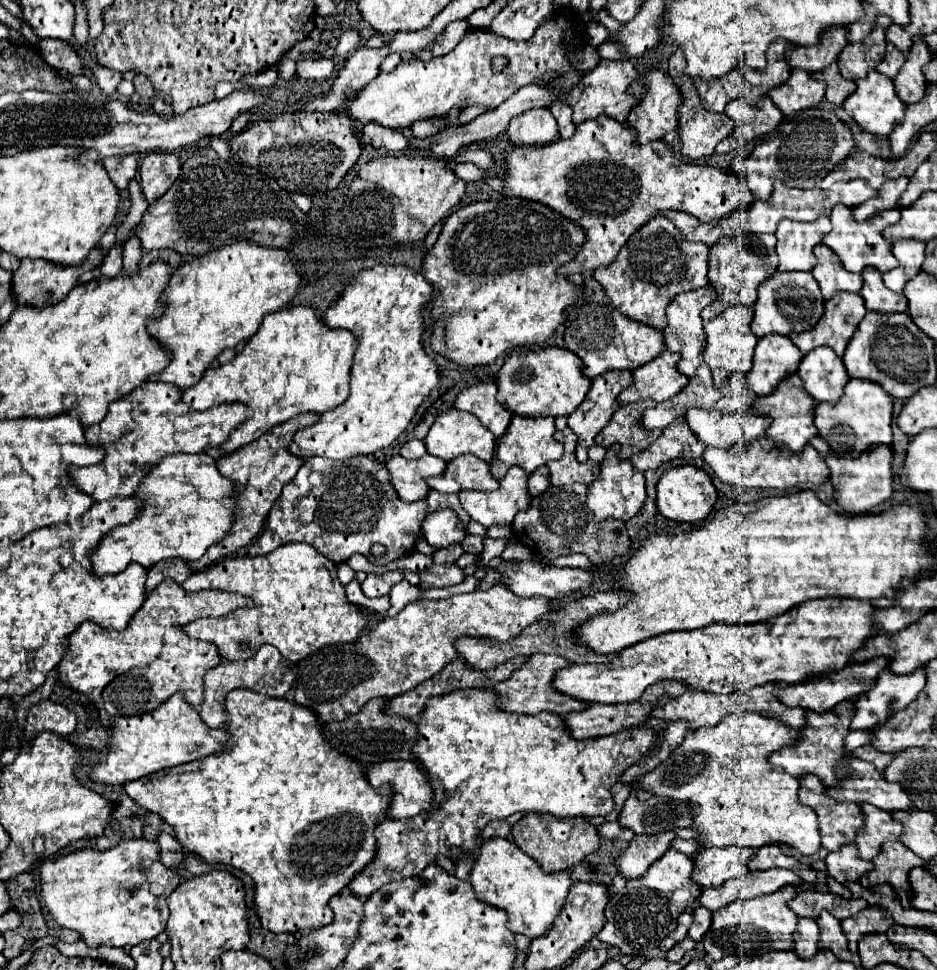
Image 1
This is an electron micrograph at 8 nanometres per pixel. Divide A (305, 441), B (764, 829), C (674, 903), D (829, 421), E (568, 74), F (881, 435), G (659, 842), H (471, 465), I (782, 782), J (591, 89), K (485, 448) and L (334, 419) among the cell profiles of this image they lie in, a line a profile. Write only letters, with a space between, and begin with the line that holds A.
A L
B I
C
D F
E
G
H
J
K

